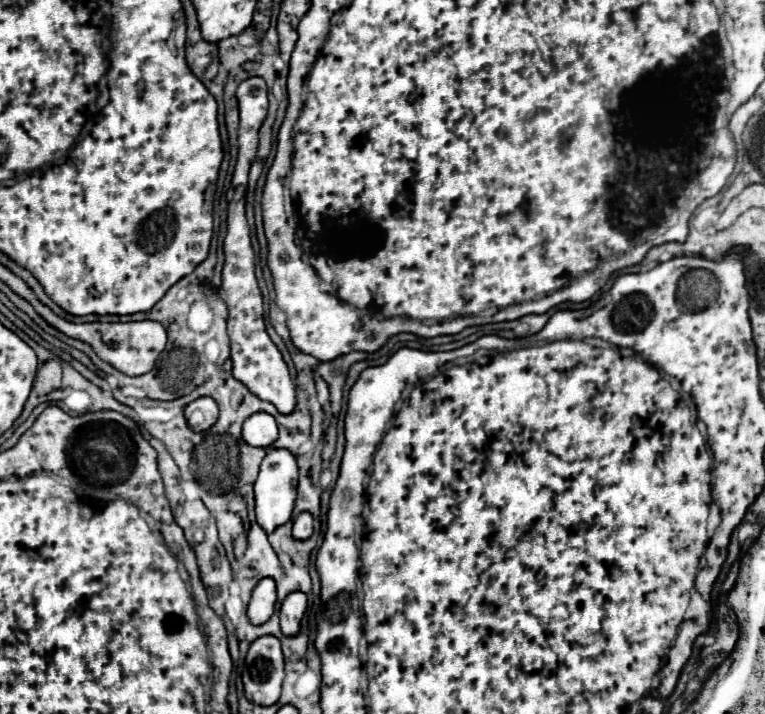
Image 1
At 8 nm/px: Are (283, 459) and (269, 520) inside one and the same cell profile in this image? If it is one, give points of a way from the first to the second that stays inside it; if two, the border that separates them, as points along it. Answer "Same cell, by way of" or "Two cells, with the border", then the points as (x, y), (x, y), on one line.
Same cell, by way of (280, 475)

